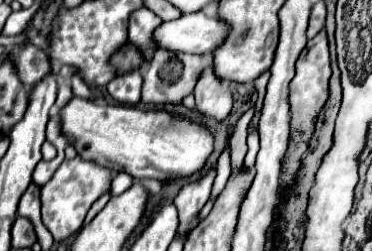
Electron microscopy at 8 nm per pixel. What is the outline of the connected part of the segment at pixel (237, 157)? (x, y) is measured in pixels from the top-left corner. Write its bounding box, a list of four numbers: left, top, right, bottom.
[231,107,255,169]

